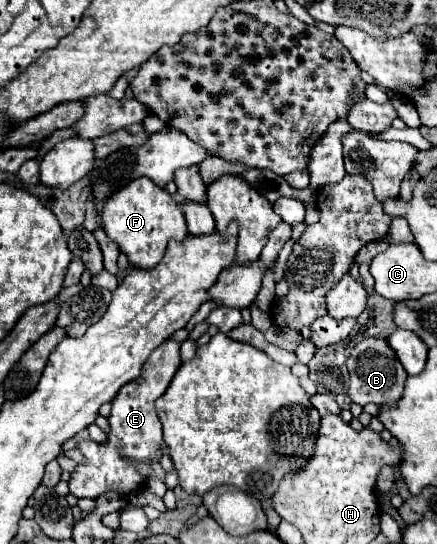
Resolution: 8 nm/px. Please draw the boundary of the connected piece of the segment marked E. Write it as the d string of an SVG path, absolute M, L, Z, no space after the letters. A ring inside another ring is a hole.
M166 340L144 362L142 374L120 388L120 392L112 400L112 412L108 416L110 432L106 434L106 442L98 444L92 438L84 438L76 446L76 450L84 454L84 462L78 464L78 468L70 476L70 494L74 494L76 498L98 498L106 492L118 492L122 496L128 496L134 490L142 488L146 478L140 474L134 462L150 466L154 454L162 446L162 424L156 414L154 402L166 392L178 366L180 344L174 340Z

